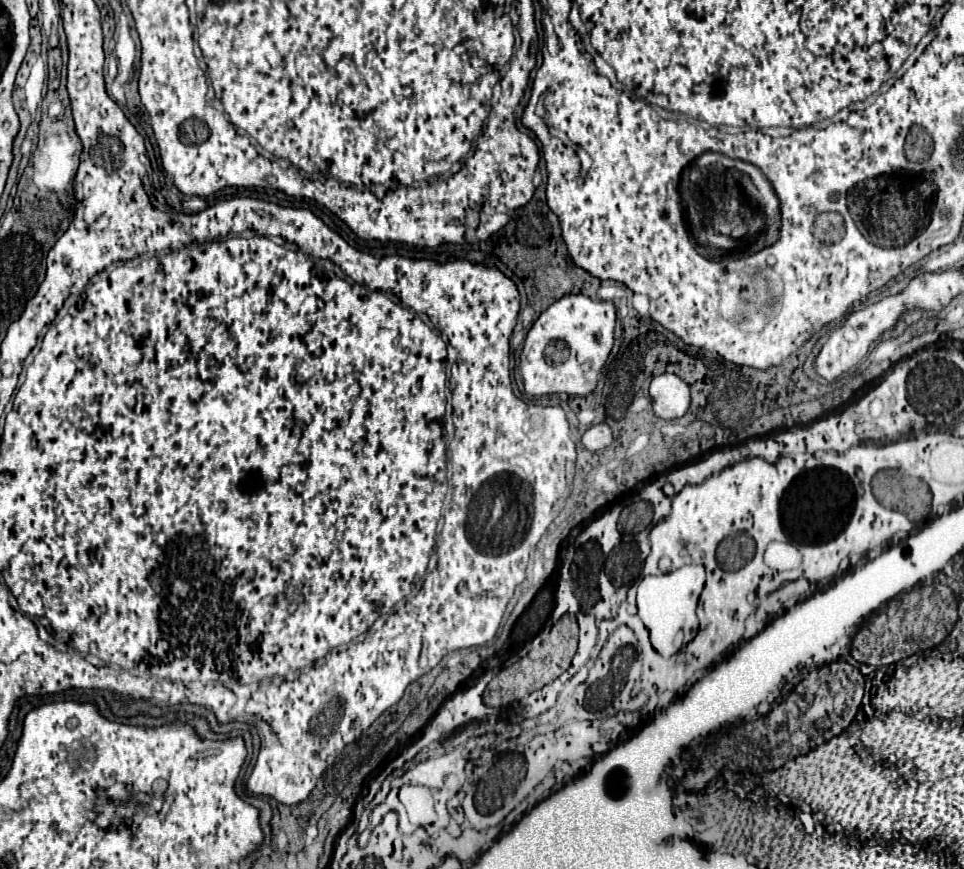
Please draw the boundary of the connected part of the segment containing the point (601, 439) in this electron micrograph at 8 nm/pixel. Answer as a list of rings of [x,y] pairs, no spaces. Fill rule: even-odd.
[[[607,423],[591,425],[591,427],[583,433],[583,445],[585,445],[585,449],[589,449],[589,451],[605,449],[611,441],[613,441],[613,437],[611,437],[611,427],[609,427]]]

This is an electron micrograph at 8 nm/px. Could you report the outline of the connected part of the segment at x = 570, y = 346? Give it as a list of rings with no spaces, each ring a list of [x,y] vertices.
[[[565,295],[539,315],[523,343],[519,371],[529,395],[569,393],[589,395],[601,367],[613,347],[615,305],[609,301],[593,301],[587,295]]]

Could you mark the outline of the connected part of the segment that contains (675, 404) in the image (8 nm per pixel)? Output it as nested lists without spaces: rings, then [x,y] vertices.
[[[663,373],[657,375],[651,381],[651,401],[653,401],[653,411],[665,419],[679,419],[687,413],[689,409],[689,387],[683,379],[679,379],[673,373]]]

